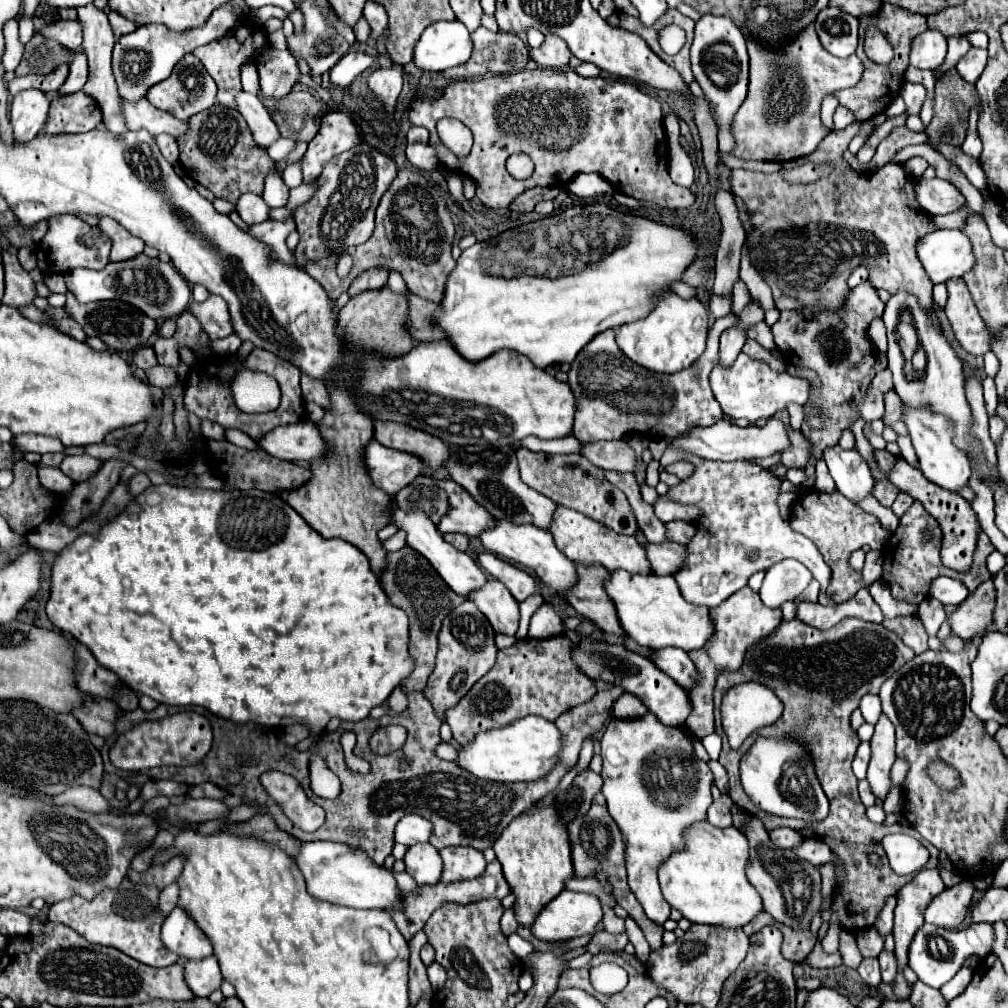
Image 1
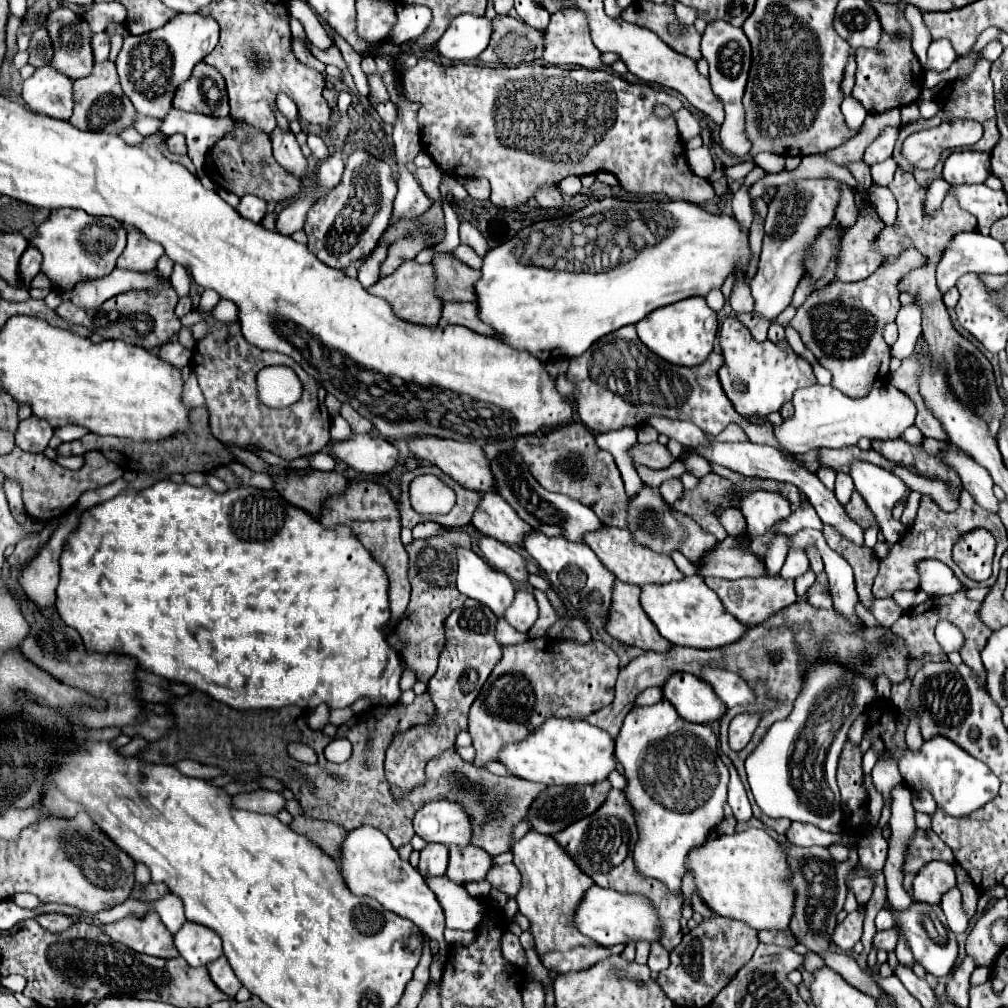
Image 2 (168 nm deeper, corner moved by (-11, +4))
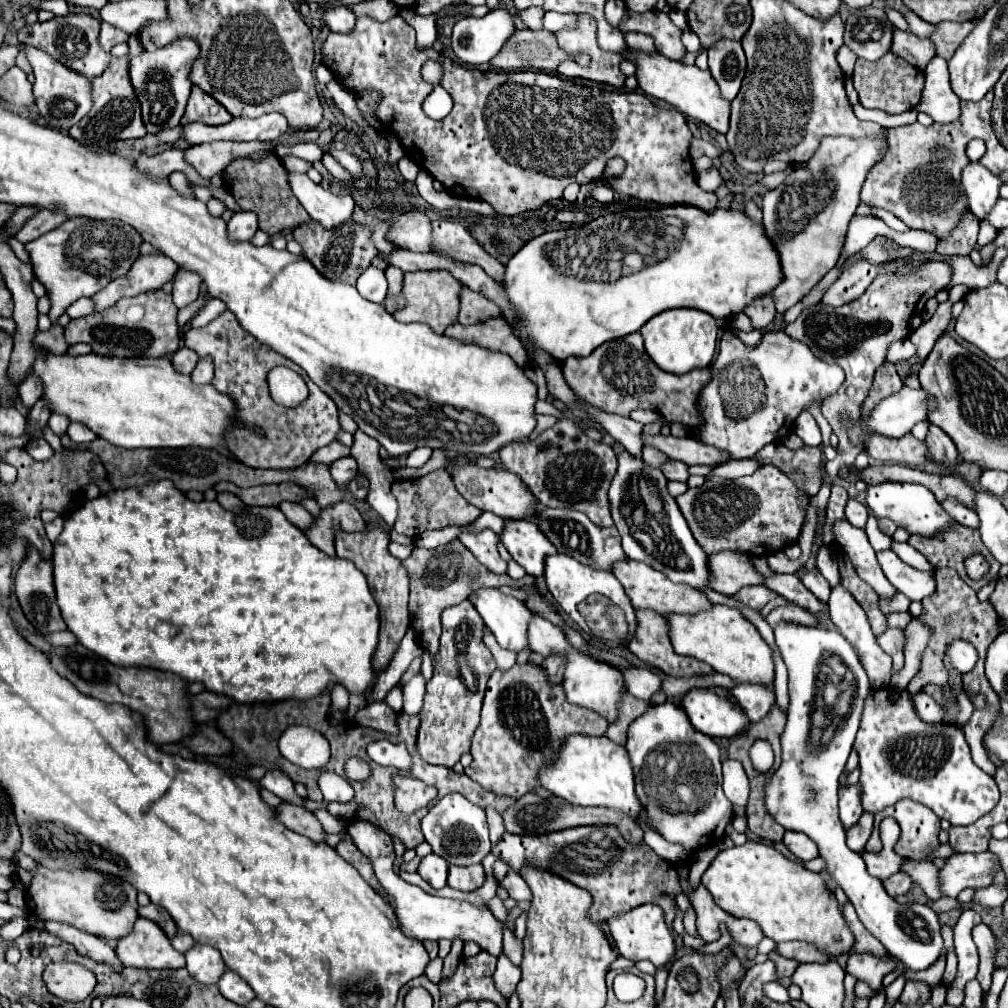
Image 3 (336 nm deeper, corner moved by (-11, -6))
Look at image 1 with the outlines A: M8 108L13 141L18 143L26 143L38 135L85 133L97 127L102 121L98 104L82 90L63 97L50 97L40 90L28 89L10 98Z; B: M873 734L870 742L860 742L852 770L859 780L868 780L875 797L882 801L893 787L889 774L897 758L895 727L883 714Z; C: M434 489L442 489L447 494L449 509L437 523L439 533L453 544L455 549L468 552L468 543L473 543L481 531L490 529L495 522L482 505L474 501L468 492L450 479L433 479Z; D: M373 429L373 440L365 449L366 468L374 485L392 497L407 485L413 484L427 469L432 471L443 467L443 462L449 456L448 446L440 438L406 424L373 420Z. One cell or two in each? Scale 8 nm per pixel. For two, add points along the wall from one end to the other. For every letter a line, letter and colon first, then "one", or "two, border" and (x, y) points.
A: two, border (51, 97), (47, 116), (38, 132), (39, 134)
B: two, border (870, 742), (870, 758), (866, 768), (866, 779)
C: two, border (444, 535), (447, 532), (456, 531), (462, 532), (473, 539)
D: two, border (373, 440), (375, 439), (383, 446), (402, 451), (406, 450), (415, 454), (427, 468)

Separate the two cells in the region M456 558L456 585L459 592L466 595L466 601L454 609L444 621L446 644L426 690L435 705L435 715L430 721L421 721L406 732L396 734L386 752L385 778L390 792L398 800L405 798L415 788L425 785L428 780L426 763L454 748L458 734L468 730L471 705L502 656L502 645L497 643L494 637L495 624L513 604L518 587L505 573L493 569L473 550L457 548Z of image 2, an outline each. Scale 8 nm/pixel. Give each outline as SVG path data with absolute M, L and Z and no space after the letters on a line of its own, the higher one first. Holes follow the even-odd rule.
M457 548L458 559L456 585L466 598L479 601L497 618L502 618L505 611L516 597L517 585L505 573L496 571L473 550Z
M466 598L460 607L445 618L446 644L426 690L435 705L435 715L430 721L421 721L406 732L396 734L386 752L385 778L394 798L402 800L415 788L425 785L428 780L426 763L444 751L454 748L458 734L468 730L471 705L479 696L494 665L501 660L502 645L497 643L494 637L497 621L497 616L490 612L489 607L470 598Z

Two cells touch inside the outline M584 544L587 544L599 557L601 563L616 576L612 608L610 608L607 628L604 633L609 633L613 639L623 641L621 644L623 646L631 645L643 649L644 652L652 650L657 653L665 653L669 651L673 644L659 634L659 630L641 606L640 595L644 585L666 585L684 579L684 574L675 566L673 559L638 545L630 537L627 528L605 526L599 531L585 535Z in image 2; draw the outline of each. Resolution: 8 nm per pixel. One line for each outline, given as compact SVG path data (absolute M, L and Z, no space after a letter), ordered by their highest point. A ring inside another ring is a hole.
M608 527L589 533L584 537L584 544L587 544L601 560L601 563L616 576L616 580L637 585L666 585L675 581L682 581L684 574L679 571L669 556L654 553L651 549L638 545L630 537L627 528Z
M616 580L612 608L604 633L623 641L623 646L631 645L643 649L644 652L652 650L665 653L673 644L659 634L659 630L643 610L640 601L641 588Z

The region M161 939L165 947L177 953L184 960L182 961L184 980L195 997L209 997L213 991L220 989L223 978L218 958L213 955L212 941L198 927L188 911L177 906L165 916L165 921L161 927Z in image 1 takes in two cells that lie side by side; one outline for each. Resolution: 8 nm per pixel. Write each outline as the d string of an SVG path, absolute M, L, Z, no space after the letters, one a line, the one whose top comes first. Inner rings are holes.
M179 906L165 916L161 939L164 946L177 953L182 960L203 959L213 955L210 938L198 927L188 911Z
M216 956L187 959L182 964L184 980L195 997L209 997L213 991L220 989L223 978Z

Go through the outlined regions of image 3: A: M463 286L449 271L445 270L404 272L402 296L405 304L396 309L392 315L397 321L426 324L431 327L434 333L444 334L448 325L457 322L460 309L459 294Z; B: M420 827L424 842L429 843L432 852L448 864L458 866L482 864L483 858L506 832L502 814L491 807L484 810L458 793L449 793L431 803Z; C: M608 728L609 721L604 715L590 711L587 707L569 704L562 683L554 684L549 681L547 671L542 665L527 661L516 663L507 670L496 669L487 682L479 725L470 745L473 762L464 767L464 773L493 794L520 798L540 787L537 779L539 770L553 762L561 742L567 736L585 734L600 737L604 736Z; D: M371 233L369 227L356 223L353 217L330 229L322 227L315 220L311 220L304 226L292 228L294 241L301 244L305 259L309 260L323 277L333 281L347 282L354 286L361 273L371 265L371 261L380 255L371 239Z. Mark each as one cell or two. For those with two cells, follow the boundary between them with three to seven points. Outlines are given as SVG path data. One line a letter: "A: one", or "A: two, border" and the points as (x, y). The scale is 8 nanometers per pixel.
A: one
B: two, border (486, 810), (485, 819), (489, 839), (493, 844)
C: one
D: one

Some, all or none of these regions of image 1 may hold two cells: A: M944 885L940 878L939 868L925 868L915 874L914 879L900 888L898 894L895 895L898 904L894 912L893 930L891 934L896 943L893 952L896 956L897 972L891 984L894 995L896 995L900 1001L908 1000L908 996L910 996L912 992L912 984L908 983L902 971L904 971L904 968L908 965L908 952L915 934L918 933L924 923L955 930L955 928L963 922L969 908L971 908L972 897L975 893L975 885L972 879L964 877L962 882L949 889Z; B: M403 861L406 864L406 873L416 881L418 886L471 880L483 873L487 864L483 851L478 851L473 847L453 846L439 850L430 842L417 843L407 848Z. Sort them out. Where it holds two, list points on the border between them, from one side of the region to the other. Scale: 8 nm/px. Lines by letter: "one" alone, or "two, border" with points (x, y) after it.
A: two, border (946, 888), (939, 892), (923, 910), (923, 920), (925, 922)
B: two, border (439, 850), (442, 860), (441, 881)

